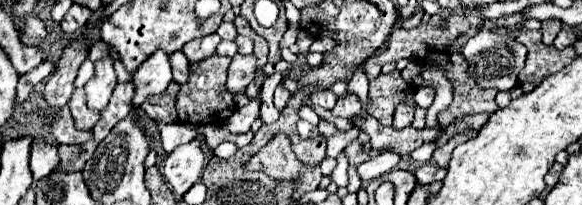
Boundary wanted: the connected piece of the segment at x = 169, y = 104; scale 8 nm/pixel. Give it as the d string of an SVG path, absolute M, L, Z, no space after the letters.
M171 81L171 85L167 87L167 91L163 91L163 95L155 95L151 99L147 99L141 109L157 121L163 121L167 125L173 125L177 121L177 113L175 113L175 99L179 93L179 85L175 81Z

